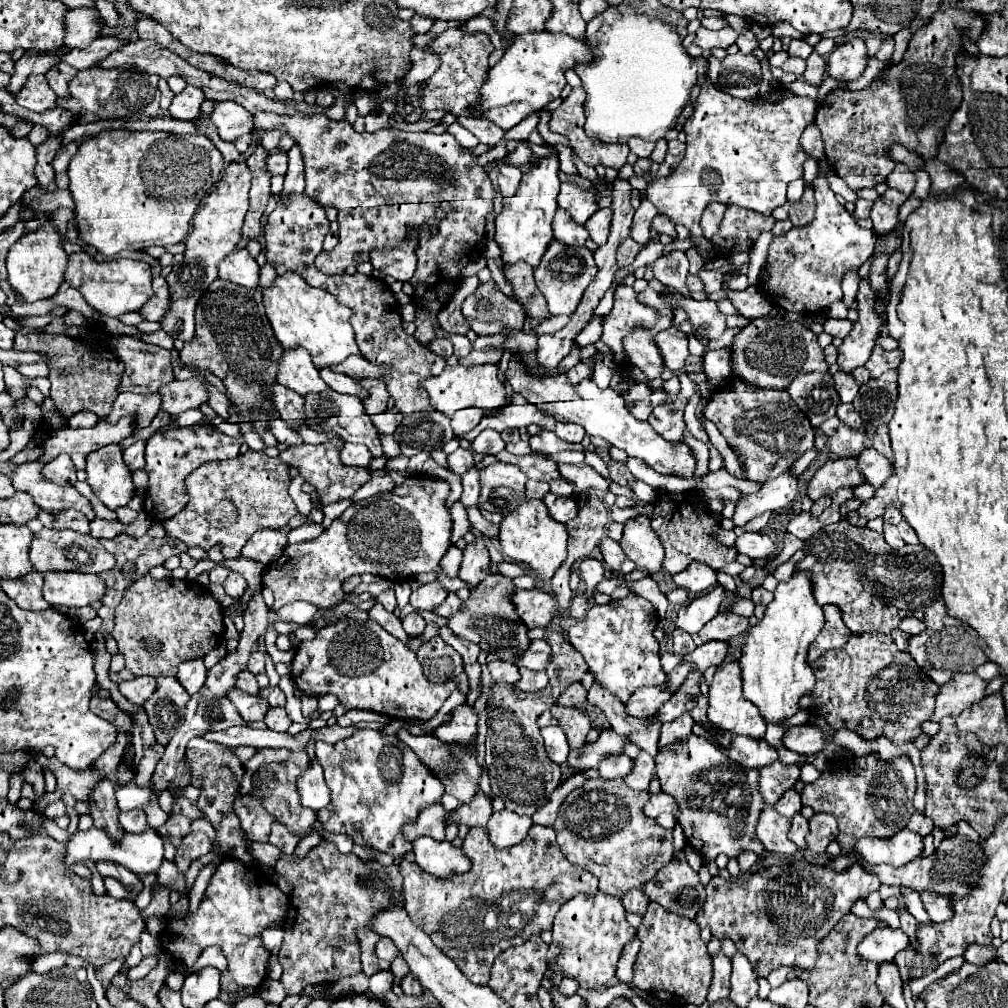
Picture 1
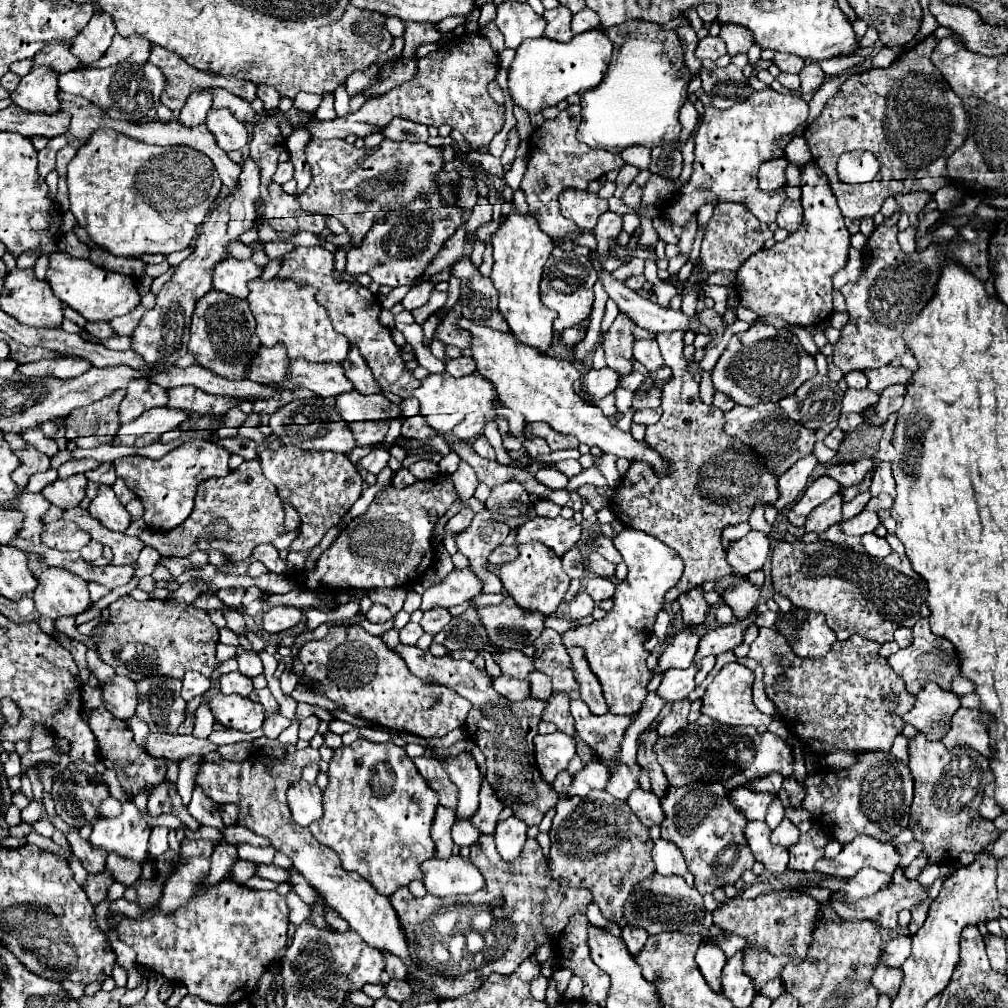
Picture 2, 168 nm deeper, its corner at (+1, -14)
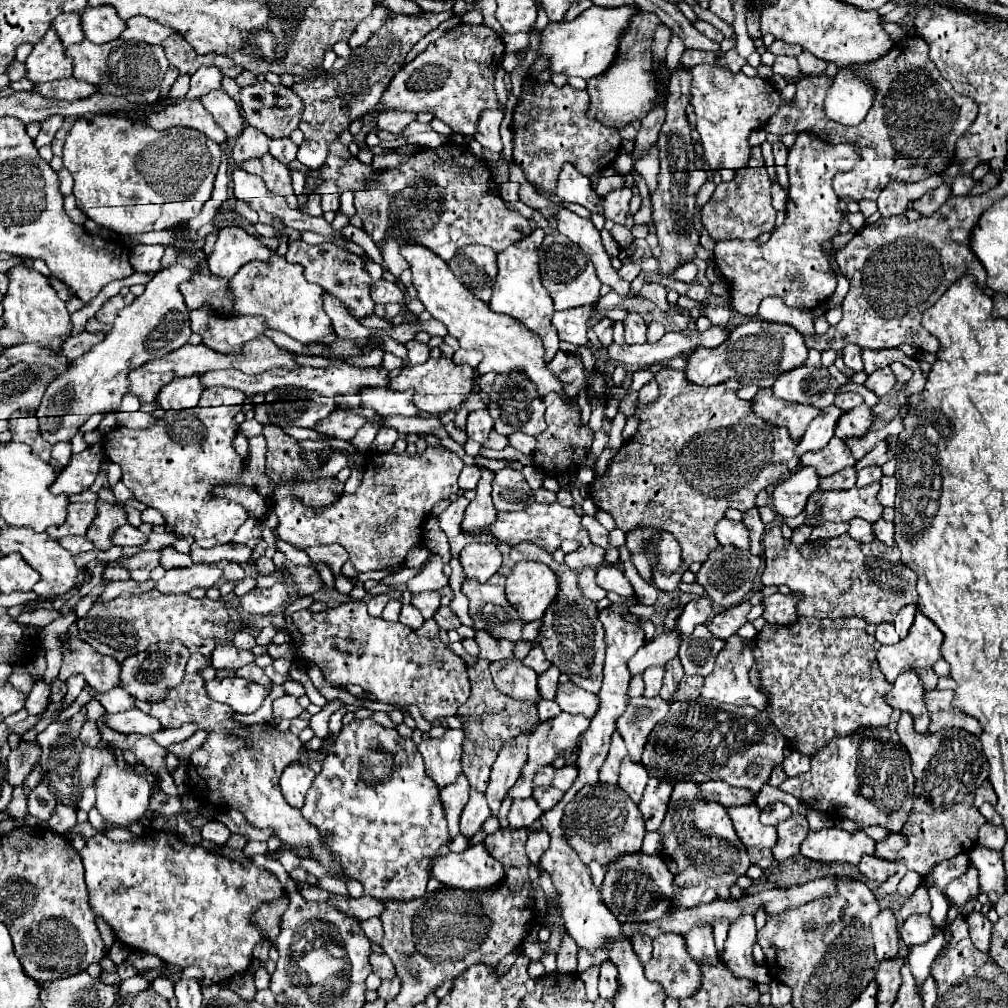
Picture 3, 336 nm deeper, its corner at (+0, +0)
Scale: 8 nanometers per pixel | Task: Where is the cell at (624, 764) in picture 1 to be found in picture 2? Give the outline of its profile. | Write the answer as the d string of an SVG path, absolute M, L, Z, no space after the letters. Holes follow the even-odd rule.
M589 761L577 775L573 775L573 781L567 789L567 797L575 795L585 797L593 789L605 789L607 779L609 779L609 769L603 763Z

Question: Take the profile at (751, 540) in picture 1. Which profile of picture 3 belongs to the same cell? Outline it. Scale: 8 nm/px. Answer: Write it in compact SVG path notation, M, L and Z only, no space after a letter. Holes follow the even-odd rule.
M722 519L716 525L716 539L720 545L732 545L738 549L750 549L750 529L744 523Z

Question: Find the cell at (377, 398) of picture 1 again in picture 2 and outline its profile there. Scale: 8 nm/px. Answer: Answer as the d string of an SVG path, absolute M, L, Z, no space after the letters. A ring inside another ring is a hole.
M351 345L351 351L347 355L347 359L341 363L345 369L345 375L351 379L351 383L355 385L357 391L369 395L369 393L379 393L379 385L373 379L371 369L367 367L367 361L361 357L359 349L355 345Z

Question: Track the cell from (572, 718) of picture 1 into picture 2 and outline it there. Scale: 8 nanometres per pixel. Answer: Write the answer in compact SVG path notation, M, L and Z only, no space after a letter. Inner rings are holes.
M553 691L553 695L547 699L543 721L551 721L557 725L559 731L573 735L573 717L569 715L569 695L565 691Z

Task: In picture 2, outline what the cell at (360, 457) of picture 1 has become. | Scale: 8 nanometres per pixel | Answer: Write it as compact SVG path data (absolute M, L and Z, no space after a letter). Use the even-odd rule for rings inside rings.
M373 449L367 457L363 457L359 463L361 463L361 467L365 467L367 471L371 471L371 473L379 473L385 465L387 465L387 461L389 461L389 451L387 449Z

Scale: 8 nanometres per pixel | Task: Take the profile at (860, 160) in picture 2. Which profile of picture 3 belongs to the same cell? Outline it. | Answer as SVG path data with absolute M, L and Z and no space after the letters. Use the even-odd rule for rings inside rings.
M798 133L798 139L794 147L788 153L788 177L790 177L790 189L788 189L788 213L786 221L782 227L776 227L772 237L766 243L758 241L718 241L716 251L714 251L714 263L718 265L722 277L726 277L732 285L730 295L732 295L732 307L742 313L742 315L756 315L758 305L764 297L776 295L780 297L788 307L798 307L798 309L812 309L818 303L826 301L834 289L836 289L836 277L830 273L830 263L828 255L824 251L824 243L832 243L832 239L840 233L838 227L842 223L844 213L838 207L838 195L832 189L832 177L838 171L850 171L859 160L859 154L852 144L824 143L812 133Z

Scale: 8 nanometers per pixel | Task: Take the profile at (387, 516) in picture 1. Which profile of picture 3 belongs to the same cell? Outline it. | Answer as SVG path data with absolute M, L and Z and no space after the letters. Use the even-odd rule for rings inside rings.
M428 447L424 455L414 457L408 457L406 453L396 455L392 451L368 453L360 489L354 495L344 493L326 509L302 507L302 501L294 497L286 485L278 485L274 503L274 513L280 519L278 535L300 549L338 543L348 551L358 573L400 565L404 563L406 553L422 543L424 521L432 507L438 501L456 495L456 481L462 467L462 459L444 447Z

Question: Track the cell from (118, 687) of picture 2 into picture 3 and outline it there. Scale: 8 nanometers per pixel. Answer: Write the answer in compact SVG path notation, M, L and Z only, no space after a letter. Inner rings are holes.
M66 637L66 649L68 653L62 661L60 681L66 681L74 673L82 673L96 693L108 693L110 689L118 687L120 663L114 661L114 657L96 653L78 637Z

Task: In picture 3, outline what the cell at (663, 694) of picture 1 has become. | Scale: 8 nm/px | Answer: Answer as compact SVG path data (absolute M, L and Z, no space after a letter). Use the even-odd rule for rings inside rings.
M572 681L560 683L556 703L560 705L562 711L572 713L572 715L580 713L580 715L584 715L588 719L592 719L594 713L598 711L598 695L584 691L582 687L574 685Z

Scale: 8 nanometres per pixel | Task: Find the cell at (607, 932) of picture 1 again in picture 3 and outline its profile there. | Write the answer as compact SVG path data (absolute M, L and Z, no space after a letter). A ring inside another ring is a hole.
M604 963L600 967L600 997L606 999L606 1001L612 1001L616 989L618 989L618 983L616 983L616 975L618 971L614 969L612 963Z

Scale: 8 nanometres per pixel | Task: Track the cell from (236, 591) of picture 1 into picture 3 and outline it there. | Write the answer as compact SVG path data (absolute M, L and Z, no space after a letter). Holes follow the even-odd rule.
M228 563L226 567L224 567L224 581L232 581L232 583L238 583L238 581L242 581L244 579L244 569L242 569L242 565L238 565L238 563Z

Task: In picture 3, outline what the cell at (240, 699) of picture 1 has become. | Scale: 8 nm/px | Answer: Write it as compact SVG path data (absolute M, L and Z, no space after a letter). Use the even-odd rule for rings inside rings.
M216 677L206 683L210 699L230 705L236 713L254 713L256 709L260 709L270 689L272 685L264 687L240 677L226 677L226 679Z

